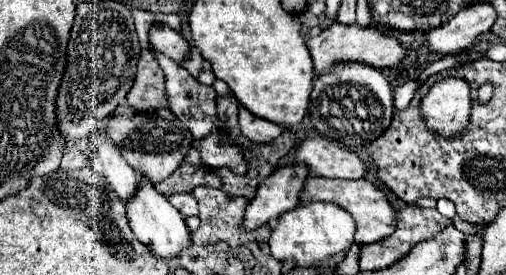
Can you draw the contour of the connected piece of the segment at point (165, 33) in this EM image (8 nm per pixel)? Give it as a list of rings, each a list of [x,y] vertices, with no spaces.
[[[153,21],[151,29],[149,29],[149,47],[153,51],[161,51],[163,55],[181,63],[189,55],[191,45],[177,31],[173,31],[169,25]]]

